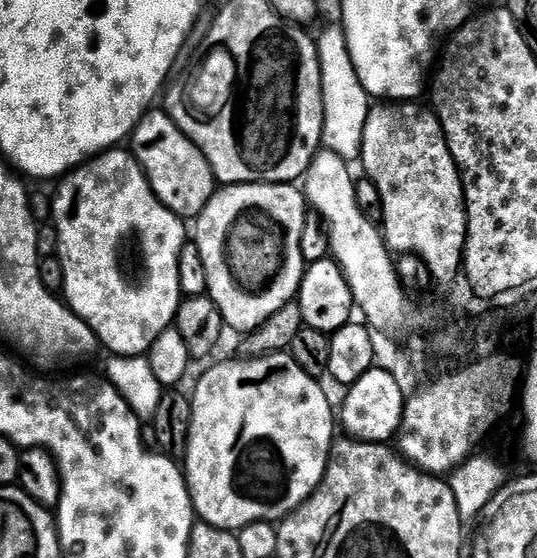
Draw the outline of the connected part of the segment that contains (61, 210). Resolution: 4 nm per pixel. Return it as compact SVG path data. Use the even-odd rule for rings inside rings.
M110 150L93 157L92 160L73 169L60 181L61 189L53 200L53 224L57 227L57 252L61 255L61 272L65 275L65 296L68 307L72 308L77 317L97 335L98 341L110 349L110 353L119 356L140 356L148 353L149 347L176 321L177 312L181 308L183 294L181 294L181 251L185 248L185 228L182 217L165 207L157 195L153 193L153 187L149 185L149 179L145 177L145 171L141 163L137 161L132 151Z

